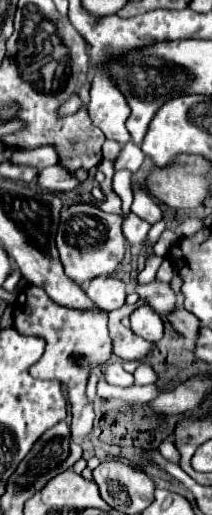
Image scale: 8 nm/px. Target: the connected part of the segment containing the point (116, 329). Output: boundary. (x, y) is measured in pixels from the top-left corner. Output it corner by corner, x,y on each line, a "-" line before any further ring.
139,299
134,305
124,305
108,313
109,335
112,336
112,342
114,342
112,352
120,356
122,360
144,360
156,350
152,342
146,342
140,336
134,336
130,328
124,328
121,324
124,315
130,315
135,309
144,305
146,303

